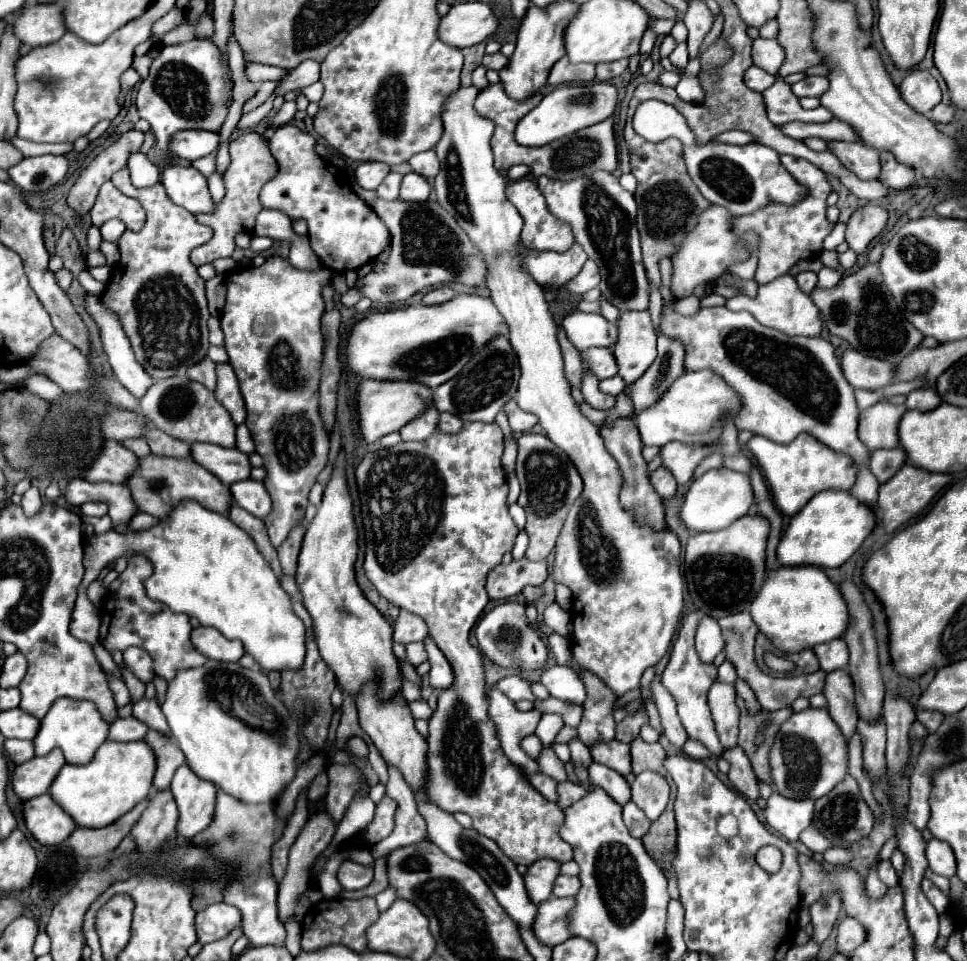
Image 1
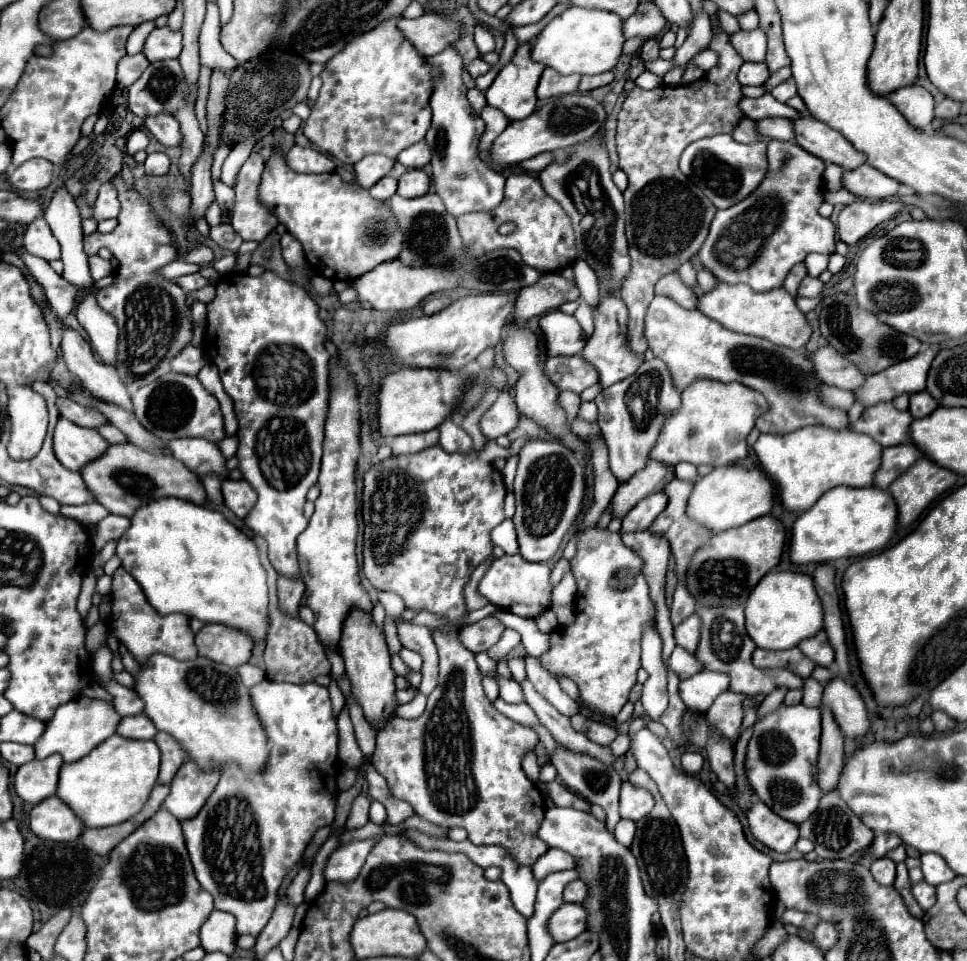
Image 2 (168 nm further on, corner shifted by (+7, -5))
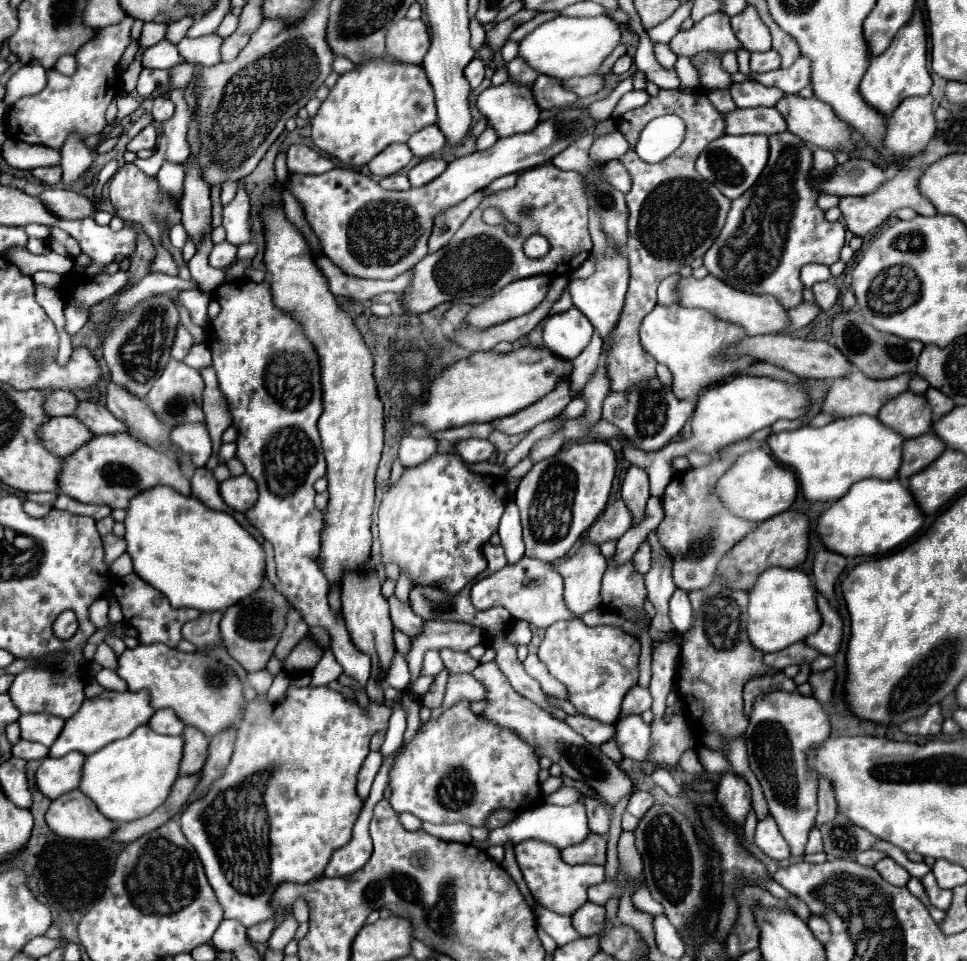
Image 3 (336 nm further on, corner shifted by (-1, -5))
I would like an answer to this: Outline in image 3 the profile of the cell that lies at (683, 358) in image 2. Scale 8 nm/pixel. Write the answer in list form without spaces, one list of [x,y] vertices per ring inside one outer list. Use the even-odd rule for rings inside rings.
[[[678,303],[668,307],[654,307],[640,325],[642,347],[662,365],[666,365],[674,377],[672,393],[678,399],[696,399],[700,389],[724,381],[730,373],[742,371],[754,361],[750,357],[724,357],[728,345],[738,343],[744,337],[744,329],[716,319],[702,309],[686,309]]]

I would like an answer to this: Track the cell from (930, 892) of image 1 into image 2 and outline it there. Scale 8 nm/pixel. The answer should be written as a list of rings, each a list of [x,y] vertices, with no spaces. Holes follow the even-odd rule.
[[[918,883],[918,885],[912,885],[912,893],[916,897],[916,901],[920,903],[920,907],[924,911],[928,911],[934,903],[936,903],[936,889],[928,883]]]

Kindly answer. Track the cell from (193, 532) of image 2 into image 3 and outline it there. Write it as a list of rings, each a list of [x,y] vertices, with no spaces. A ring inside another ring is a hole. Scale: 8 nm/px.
[[[152,487],[142,491],[128,503],[124,527],[124,539],[128,543],[128,555],[134,563],[134,573],[164,593],[172,607],[226,611],[232,603],[238,603],[262,585],[266,571],[266,555],[262,545],[246,529],[242,529],[232,515],[204,507],[196,497],[180,495],[172,487]]]

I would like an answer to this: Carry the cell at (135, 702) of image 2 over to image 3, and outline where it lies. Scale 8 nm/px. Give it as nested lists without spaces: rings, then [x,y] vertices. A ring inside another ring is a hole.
[[[102,669],[94,679],[96,679],[104,689],[112,689],[112,691],[124,691],[124,689],[128,689],[126,683],[124,683],[124,679],[120,679],[120,677],[116,675],[116,671],[112,671],[112,669]]]

